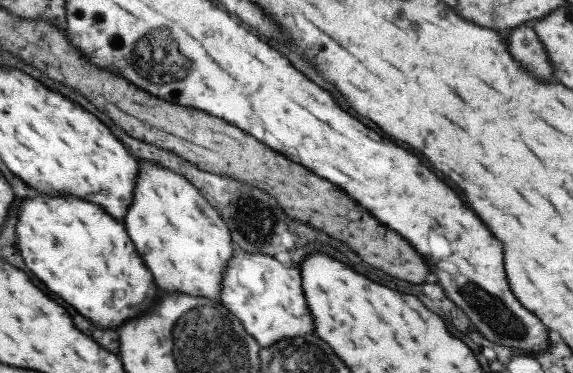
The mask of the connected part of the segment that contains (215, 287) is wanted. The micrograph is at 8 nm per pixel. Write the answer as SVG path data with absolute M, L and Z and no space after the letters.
M140 159L140 162L137 196L124 222L138 252L148 260L146 264L154 270L160 288L221 300L226 269L235 254L230 227L186 175L148 159Z

